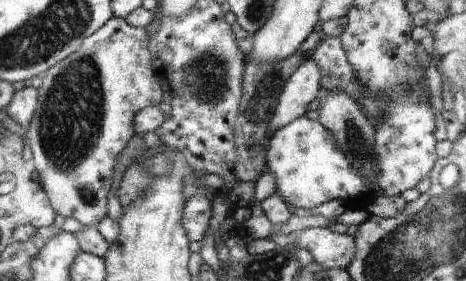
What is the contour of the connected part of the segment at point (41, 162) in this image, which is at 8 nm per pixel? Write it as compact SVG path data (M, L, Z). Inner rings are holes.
M115 16L109 20L97 33L90 35L79 50L74 51L69 58L59 62L57 66L50 67L49 71L46 71L43 77L42 85L37 89L37 103L34 117L30 121L30 129L25 134L27 138L27 144L30 146L30 153L32 153L32 159L29 162L31 169L36 175L41 184L42 189L49 197L50 204L53 205L54 211L58 215L62 215L65 218L74 218L78 223L83 226L97 227L98 223L106 216L106 195L110 193L112 185L112 169L118 162L120 153L126 148L126 145L130 142L130 139L136 134L134 130L135 116L146 107L158 106L162 101L163 90L158 81L158 77L155 75L154 67L152 64L152 53L149 51L149 33L144 28L131 27L130 23L127 23L124 18L116 18Z

